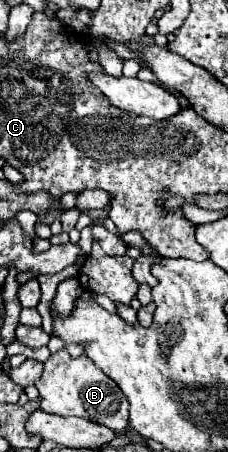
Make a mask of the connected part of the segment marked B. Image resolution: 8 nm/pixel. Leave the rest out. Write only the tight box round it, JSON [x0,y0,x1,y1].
[35,348,129,432]

